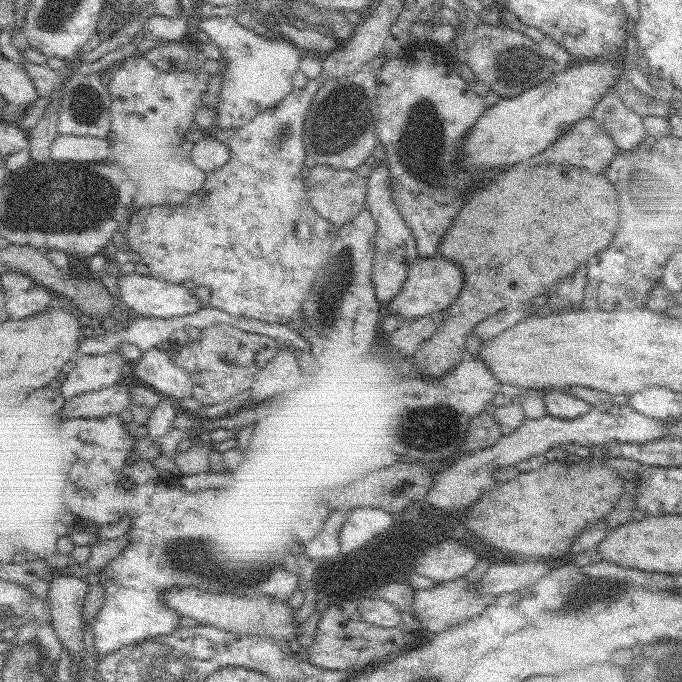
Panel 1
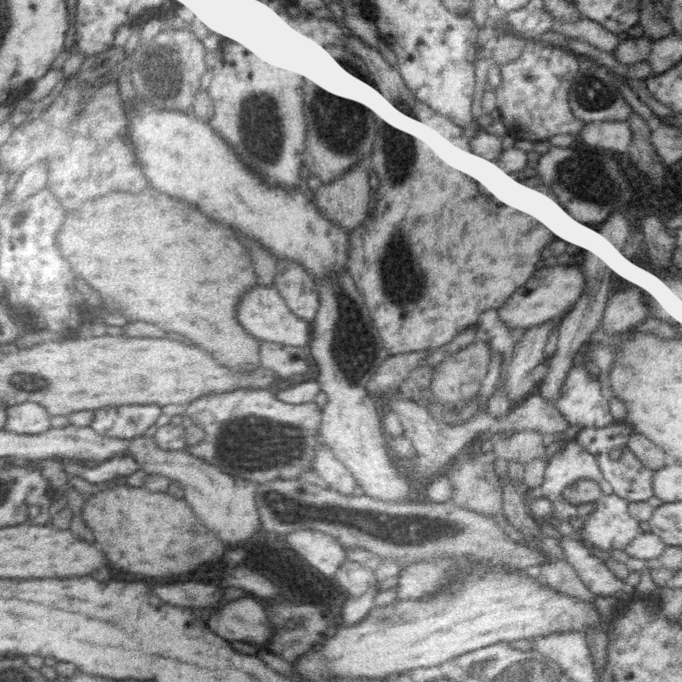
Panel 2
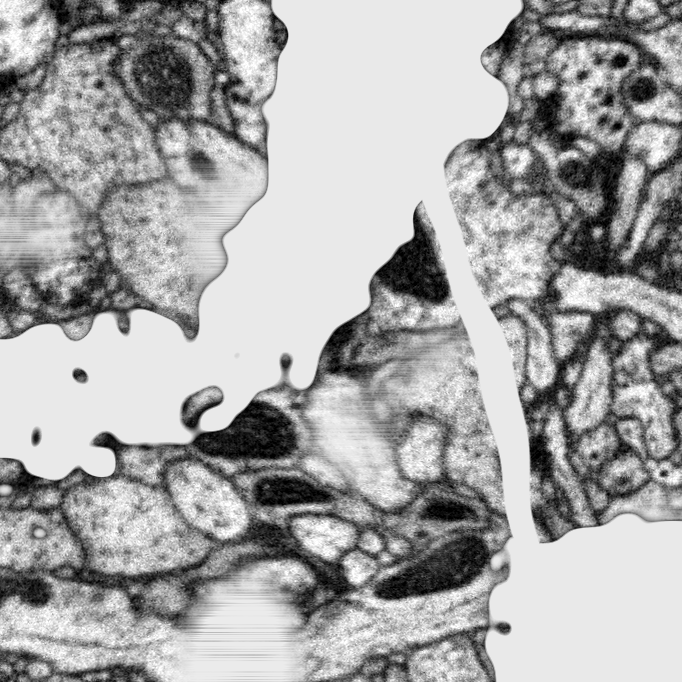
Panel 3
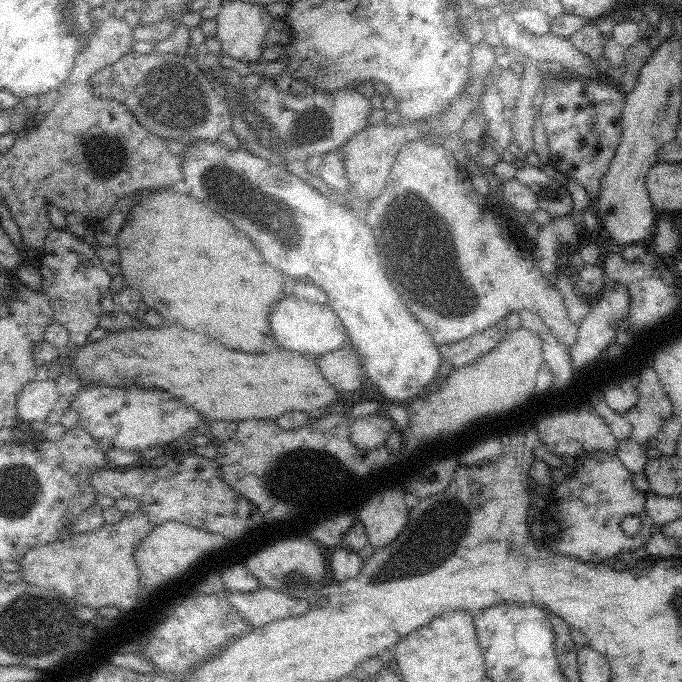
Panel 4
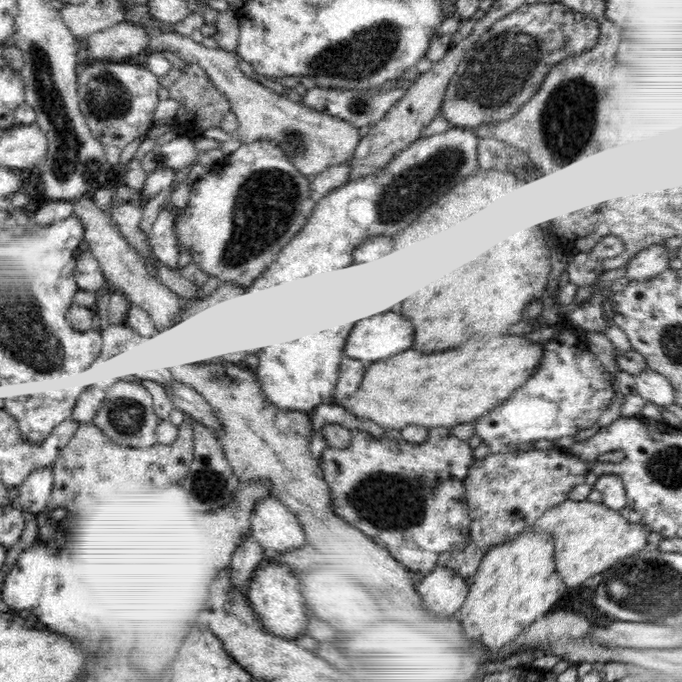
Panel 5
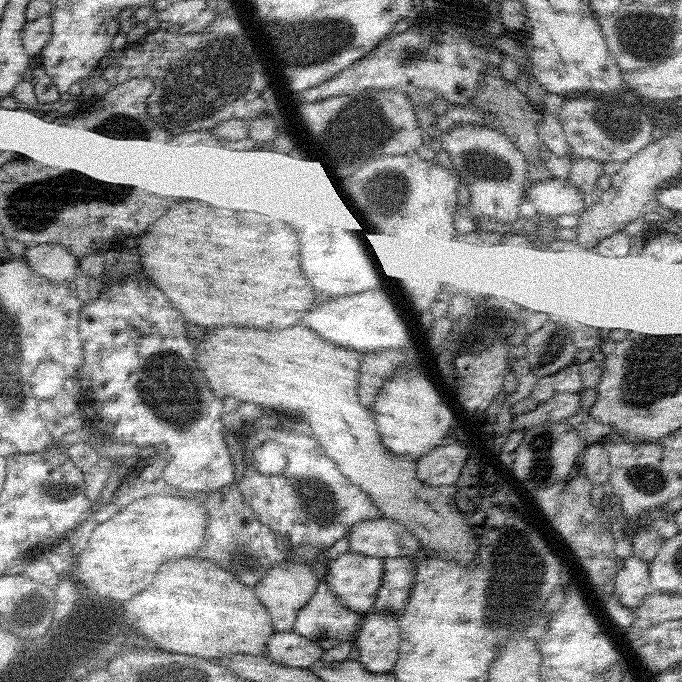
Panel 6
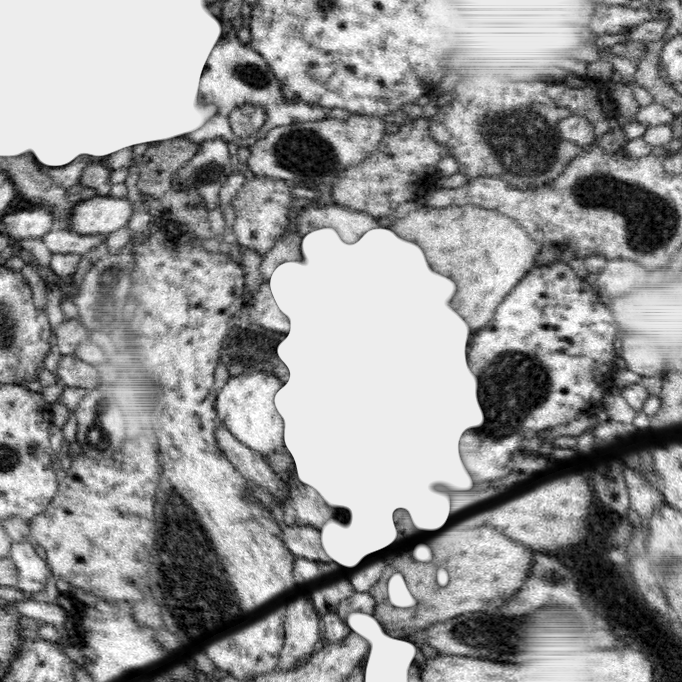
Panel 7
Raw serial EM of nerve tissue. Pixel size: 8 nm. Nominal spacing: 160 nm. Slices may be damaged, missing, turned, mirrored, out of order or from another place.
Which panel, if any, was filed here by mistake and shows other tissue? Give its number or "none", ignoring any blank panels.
none

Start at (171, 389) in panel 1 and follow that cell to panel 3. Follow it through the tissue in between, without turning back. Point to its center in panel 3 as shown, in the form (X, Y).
(567, 329)

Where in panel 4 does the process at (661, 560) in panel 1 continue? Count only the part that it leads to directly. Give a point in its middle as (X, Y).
(102, 568)

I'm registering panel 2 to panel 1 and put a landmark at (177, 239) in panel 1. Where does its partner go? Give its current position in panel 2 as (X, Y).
(497, 247)

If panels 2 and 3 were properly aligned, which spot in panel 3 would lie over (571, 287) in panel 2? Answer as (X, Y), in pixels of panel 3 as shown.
(586, 291)

